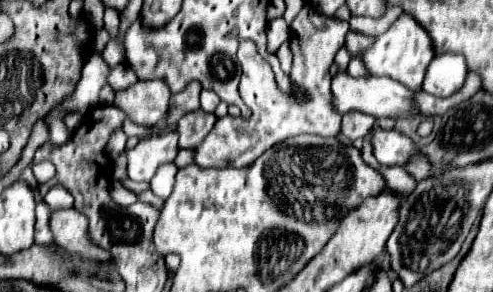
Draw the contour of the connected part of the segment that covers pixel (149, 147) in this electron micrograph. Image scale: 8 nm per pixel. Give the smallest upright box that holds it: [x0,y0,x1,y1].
[126,134,178,182]

